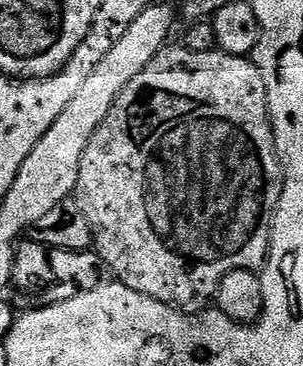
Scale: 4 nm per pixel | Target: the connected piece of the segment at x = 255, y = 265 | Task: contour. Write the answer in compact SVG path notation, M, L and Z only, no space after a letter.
M183 44L169 45L158 52L130 84L114 100L114 108L102 120L94 132L86 152L82 156L82 168L78 172L75 197L82 203L92 222L92 241L96 253L106 260L112 269L112 277L134 292L142 292L157 298L162 304L173 306L185 314L199 314L213 305L222 278L235 270L259 271L268 260L272 239L272 221L278 208L278 200L284 187L284 168L276 155L276 141L272 123L268 117L268 93L266 80L251 57L243 58L228 54L222 49L189 50Z

